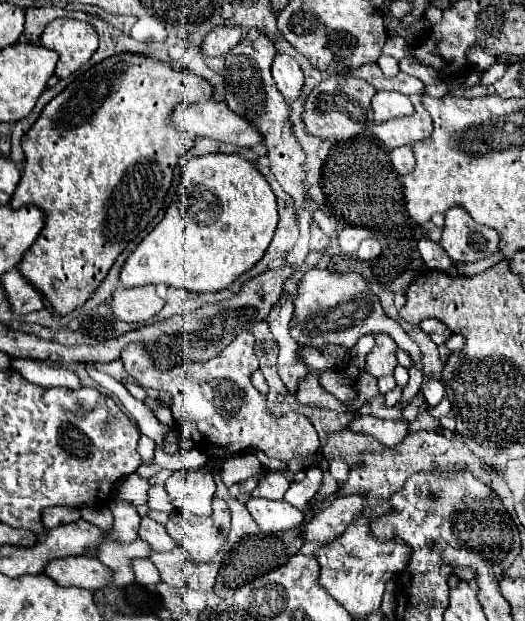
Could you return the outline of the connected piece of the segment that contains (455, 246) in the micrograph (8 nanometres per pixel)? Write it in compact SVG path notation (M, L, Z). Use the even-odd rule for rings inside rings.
M462 208L446 212L440 246L456 264L478 262L498 252L500 234L488 226L476 224Z

